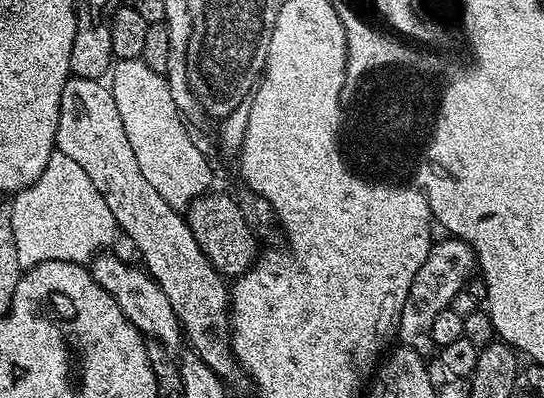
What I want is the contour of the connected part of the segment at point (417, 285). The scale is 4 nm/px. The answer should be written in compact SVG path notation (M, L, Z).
M442 236L439 242L437 239L431 245L424 264L420 264L420 272L416 272L416 280L412 280L412 288L404 300L402 314L398 317L397 341L420 355L429 355L429 350L435 349L430 335L432 320L436 320L438 313L449 307L456 292L460 292L467 285L466 278L472 277L473 274L475 277L476 255L467 242L453 236Z

